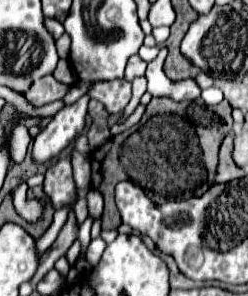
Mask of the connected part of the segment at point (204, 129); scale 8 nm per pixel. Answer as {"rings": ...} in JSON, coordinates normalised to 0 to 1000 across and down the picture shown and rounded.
{"rings":[[[621,328],[573,402],[581,409],[540,429],[460,456],[359,530],[367,632],[419,659],[411,774],[476,774],[492,760],[460,686],[460,632],[504,605],[492,578],[532,618],[565,625],[629,693],[661,679],[742,679],[831,652],[831,639],[863,625],[895,470],[935,443],[935,355],[911,341],[839,361],[815,334],[710,348],[677,328]]]}

